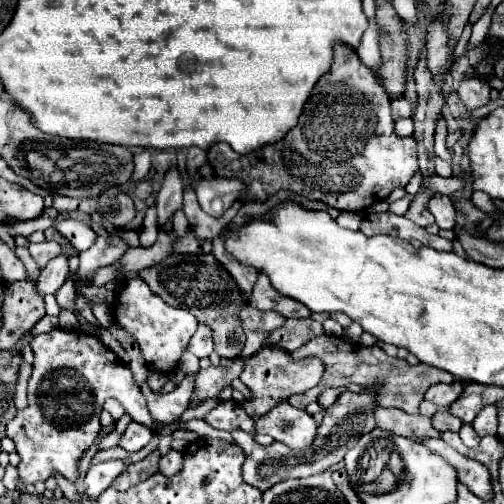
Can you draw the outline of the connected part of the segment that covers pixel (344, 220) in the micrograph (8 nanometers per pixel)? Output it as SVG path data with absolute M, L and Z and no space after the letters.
M340 212L340 216L336 218L336 222L342 226L342 228L348 228L348 230L358 230L360 226L360 220L362 220L362 214L350 214L350 212Z

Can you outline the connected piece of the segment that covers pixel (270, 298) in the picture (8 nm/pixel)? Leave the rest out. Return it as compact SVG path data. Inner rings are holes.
M266 274L258 276L258 282L250 294L250 306L258 308L258 310L278 312L284 318L310 318L310 314L312 314L304 304L280 294L276 288L272 288L270 278Z

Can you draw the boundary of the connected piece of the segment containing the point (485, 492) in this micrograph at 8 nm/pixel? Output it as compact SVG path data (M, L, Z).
M428 438L428 440L418 440L418 442L420 444L426 444L428 442L428 448L432 448L434 452L438 452L440 456L444 456L444 460L448 460L458 470L460 482L472 494L476 494L484 502L490 502L492 500L492 476L490 476L488 468L484 468L484 464L458 454L442 438Z

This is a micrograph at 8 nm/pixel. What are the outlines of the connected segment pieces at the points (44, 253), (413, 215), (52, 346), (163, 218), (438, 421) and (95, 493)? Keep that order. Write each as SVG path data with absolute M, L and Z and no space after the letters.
M50 240L40 242L40 244L30 244L28 248L30 248L30 254L40 268L44 268L44 264L48 264L48 260L52 260L60 254L60 244L50 242Z
M418 192L414 198L412 198L412 202L410 202L410 208L406 210L406 218L408 220L412 220L412 222L416 222L416 224L420 224L420 226L428 226L428 224L432 224L434 222L434 216L428 212L428 200L430 200L430 196L428 194L424 194L424 192Z
M54 328L32 340L32 352L34 372L28 382L28 408L20 410L6 428L6 436L14 440L16 452L22 458L18 464L22 484L36 484L54 474L70 482L78 480L78 464L98 438L98 434L88 434L88 426L98 428L106 398L118 398L138 424L158 432L160 426L152 420L144 394L136 390L130 368L126 368L96 334Z
M170 170L166 174L166 180L162 184L162 190L158 192L158 200L156 200L156 212L158 212L158 228L162 228L170 216L182 206L182 180L178 170Z
M440 410L440 412L436 412L436 414L432 416L432 426L434 426L436 430L440 430L440 432L456 430L456 428L458 428L458 418L452 416L452 414L446 412L446 410Z
M106 460L100 464L90 466L88 474L84 476L84 484L86 484L86 494L90 498L98 498L102 490L106 490L114 478L118 478L122 472L126 472L130 466L130 462L126 460Z

